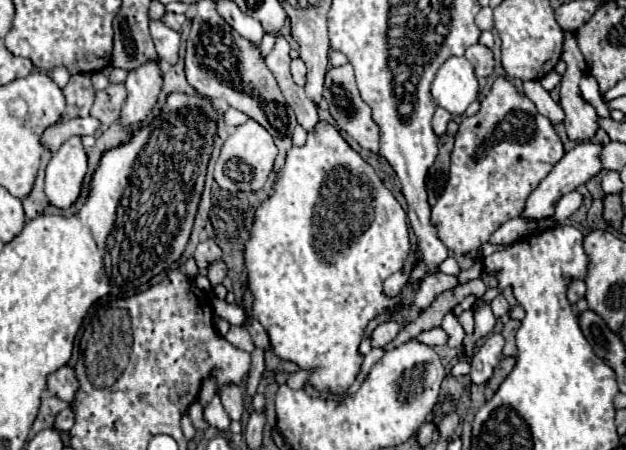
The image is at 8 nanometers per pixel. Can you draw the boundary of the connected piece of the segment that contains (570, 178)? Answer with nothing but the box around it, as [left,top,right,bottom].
[521,141,603,219]

